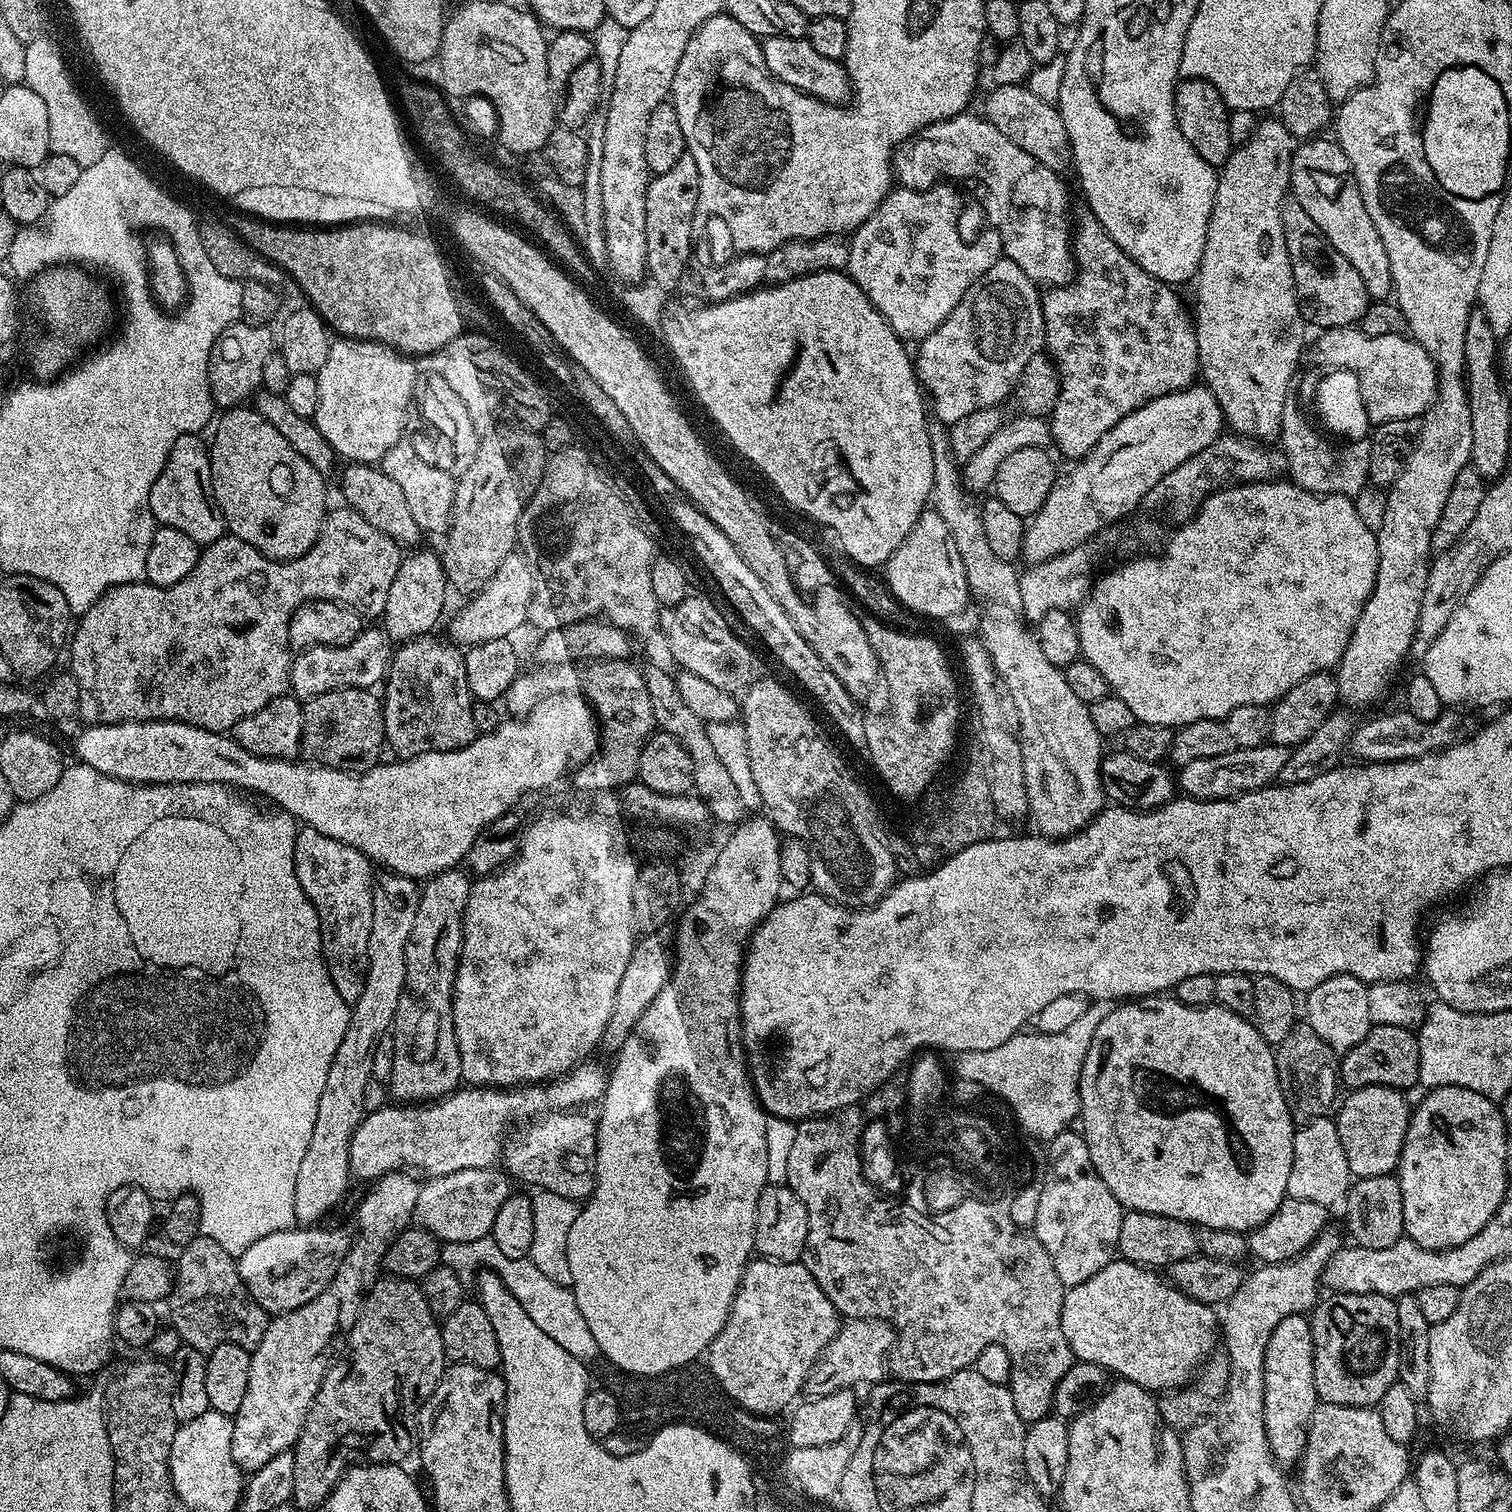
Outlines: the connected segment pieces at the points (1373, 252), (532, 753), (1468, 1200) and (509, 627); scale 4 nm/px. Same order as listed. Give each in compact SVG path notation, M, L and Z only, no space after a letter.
M1309 138L1292 153L1291 195L1302 202L1302 210L1314 218L1318 230L1330 238L1330 246L1358 270L1369 297L1373 301L1389 299L1394 292L1390 257L1386 255L1386 246L1382 246L1382 238L1378 238L1378 230L1374 230L1374 222L1370 222L1370 214L1366 214L1352 164L1335 139L1320 139L1324 138Z
M579 691L574 692L555 692L552 696L544 696L535 706L530 709L527 716L523 718L507 718L497 726L493 732L477 735L464 748L450 750L449 752L431 752L415 756L409 760L397 759L396 764L385 764L380 762L367 772L359 774L347 772L342 769L317 766L312 762L297 762L296 760L267 760L258 754L250 754L250 750L242 750L238 742L232 739L231 735L223 732L211 732L205 728L199 728L193 724L183 724L177 720L126 720L118 724L93 724L85 727L84 733L76 740L76 752L79 763L89 764L94 770L106 774L115 780L125 780L127 784L223 784L231 786L236 790L245 790L250 792L261 792L268 799L273 800L275 807L281 812L287 812L293 820L301 825L318 830L346 846L354 846L359 852L364 853L369 860L375 862L381 869L391 870L399 873L400 876L409 876L411 880L417 882L427 881L429 878L436 876L439 872L446 872L457 867L456 864L465 859L474 842L478 838L487 824L494 822L500 816L504 816L513 811L517 806L516 803L523 798L527 792L540 792L543 788L548 788L551 784L556 784L560 779L567 777L577 766L588 763L595 757L600 750L600 741L602 739L602 729L600 721L596 719L595 711L587 699Z
M1442 1086L1423 1093L1424 1101L1411 1109L1408 1129L1400 1155L1398 1179L1402 1186L1404 1236L1426 1250L1441 1252L1462 1242L1470 1242L1498 1210L1510 1187L1506 1166L1506 1142L1510 1134L1504 1128L1504 1114L1497 1101L1462 1086Z
M513 554L494 570L494 578L486 582L486 586L471 597L472 600L448 624L447 635L457 646L471 646L482 642L507 640L515 637L515 632L523 624L529 623L528 611L532 594L538 587L533 565L524 554Z

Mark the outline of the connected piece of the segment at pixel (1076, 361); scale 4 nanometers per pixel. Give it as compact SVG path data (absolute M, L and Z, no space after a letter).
M1081 210L1074 216L1074 235L1072 238L1072 254L1076 257L1076 278L1070 284L1065 284L1062 288L1049 287L1042 296L1042 314L1044 315L1044 348L1047 355L1052 357L1053 364L1056 365L1056 373L1060 376L1060 389L1058 390L1058 402L1054 406L1050 417L1050 427L1052 429L1052 444L1055 451L1061 452L1064 456L1076 456L1082 458L1094 447L1126 414L1130 414L1135 408L1140 408L1146 402L1150 402L1159 396L1165 396L1171 392L1182 392L1185 388L1191 388L1197 383L1200 376L1200 359L1198 358L1198 338L1196 337L1196 326L1193 317L1184 309L1184 304L1180 301L1180 296L1175 287L1164 284L1154 274L1146 274L1134 258L1130 258L1115 244L1106 234L1102 222L1094 213Z

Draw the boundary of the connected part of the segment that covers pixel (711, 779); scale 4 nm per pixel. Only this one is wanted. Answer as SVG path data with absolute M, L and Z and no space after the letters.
M651 666L645 667L643 673L646 688L650 690L650 702L654 706L654 718L659 731L678 738L678 742L682 742L682 746L686 746L686 752L690 754L690 760L694 762L692 786L695 795L704 801L713 821L721 820L722 823L728 824L727 826L741 823L746 816L742 794L738 794L730 774L726 771L726 766L722 766L722 761L718 758L714 745L710 743L708 725L698 718L698 714L694 714L690 710L690 706L686 706L682 694L678 694L676 676L671 671Z

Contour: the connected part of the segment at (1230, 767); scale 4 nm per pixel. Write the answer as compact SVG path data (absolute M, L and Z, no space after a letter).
M1265 742L1246 750L1218 754L1214 758L1194 758L1194 762L1179 765L1179 791L1193 800L1229 800L1259 788L1275 785L1282 774L1282 766L1286 766L1292 751L1293 749L1281 744Z

